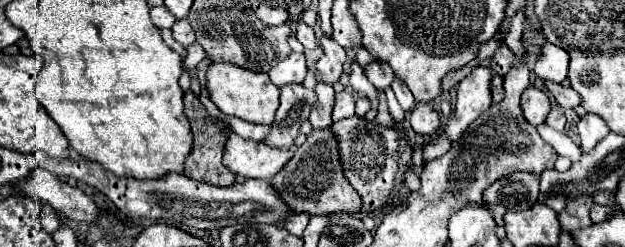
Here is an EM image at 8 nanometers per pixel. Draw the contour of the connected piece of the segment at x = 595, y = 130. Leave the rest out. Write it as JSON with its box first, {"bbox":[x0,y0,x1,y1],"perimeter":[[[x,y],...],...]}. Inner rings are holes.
{"bbox":[577,113,609,153],"perimeter":[[[587,113],[585,117],[581,117],[581,121],[577,123],[577,129],[579,129],[579,137],[581,137],[581,151],[587,153],[595,147],[595,143],[599,143],[599,139],[603,139],[609,129],[607,125],[603,123],[603,119],[599,119],[597,115],[593,113]]]}

